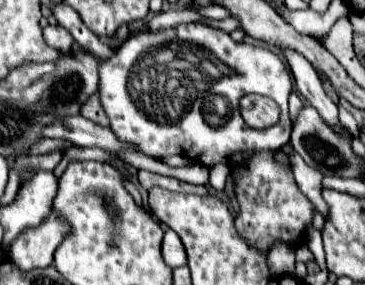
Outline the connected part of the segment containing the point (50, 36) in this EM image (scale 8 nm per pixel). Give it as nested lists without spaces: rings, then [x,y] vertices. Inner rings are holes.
[[[62,26],[44,28],[44,40],[50,48],[54,48],[58,52],[64,52],[64,54],[68,54],[72,50],[72,42],[74,42],[74,38]]]

